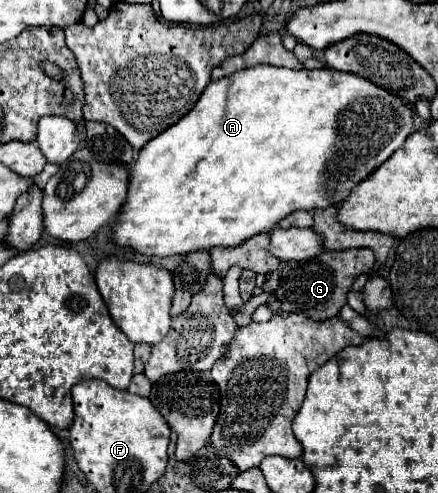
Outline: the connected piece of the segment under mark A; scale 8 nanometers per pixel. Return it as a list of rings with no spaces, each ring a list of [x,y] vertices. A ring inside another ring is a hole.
[[[255,65],[255,67],[251,67],[251,69],[243,69],[243,71],[239,71],[239,73],[233,73],[233,75],[229,75],[229,77],[225,77],[225,79],[219,79],[219,81],[211,81],[211,85],[207,85],[207,89],[205,89],[205,91],[203,91],[203,97],[199,97],[199,101],[197,101],[197,103],[195,103],[195,109],[191,109],[191,113],[187,113],[187,117],[183,117],[183,119],[181,119],[181,121],[179,121],[179,123],[175,123],[175,125],[171,125],[171,129],[165,129],[165,131],[163,131],[163,133],[161,133],[161,135],[159,135],[159,137],[153,137],[153,139],[151,139],[151,141],[149,141],[149,143],[147,143],[147,145],[145,145],[145,147],[143,147],[143,149],[141,149],[141,151],[139,151],[139,157],[137,157],[137,159],[135,159],[135,161],[133,161],[133,163],[131,163],[131,173],[129,173],[129,189],[127,189],[127,199],[125,199],[125,203],[123,203],[123,207],[121,207],[121,209],[119,209],[119,217],[117,217],[117,221],[115,221],[115,227],[113,227],[113,233],[111,233],[111,239],[113,239],[113,243],[115,243],[115,245],[119,245],[119,247],[129,247],[129,249],[133,249],[133,251],[135,251],[135,253],[141,253],[141,255],[147,255],[147,257],[169,257],[169,255],[187,255],[187,253],[191,253],[191,251],[201,251],[201,249],[207,249],[207,251],[209,251],[209,249],[213,249],[213,247],[237,247],[237,245],[241,245],[241,243],[243,243],[243,241],[247,241],[247,239],[251,239],[251,237],[255,237],[255,235],[259,235],[259,233],[269,233],[269,231],[271,231],[271,229],[275,229],[275,225],[277,225],[277,223],[279,223],[279,221],[281,221],[281,219],[285,219],[285,217],[287,217],[287,215],[289,215],[289,213],[293,213],[293,211],[299,211],[299,209],[303,209],[303,211],[313,211],[313,209],[325,209],[325,207],[331,207],[331,205],[341,205],[341,203],[343,203],[343,201],[345,201],[345,199],[347,199],[347,197],[349,197],[349,193],[351,193],[351,189],[353,189],[353,187],[355,187],[355,185],[357,185],[357,183],[361,183],[361,181],[363,181],[363,179],[365,179],[365,177],[367,177],[367,175],[371,175],[371,173],[373,173],[373,171],[375,171],[375,169],[377,169],[377,167],[379,167],[379,165],[381,165],[381,163],[385,163],[385,161],[387,161],[387,159],[389,159],[389,157],[391,157],[391,155],[393,155],[393,151],[397,151],[397,149],[399,149],[399,147],[401,147],[401,145],[403,145],[403,141],[405,141],[405,139],[407,139],[407,137],[409,137],[409,135],[411,135],[411,129],[413,129],[413,109],[411,109],[411,107],[409,107],[409,105],[407,105],[407,103],[403,103],[403,101],[399,101],[399,97],[395,97],[395,95],[391,95],[391,93],[387,93],[387,91],[383,91],[383,89],[379,89],[379,87],[377,87],[377,85],[371,85],[371,81],[367,81],[367,79],[363,79],[363,77],[355,77],[355,75],[353,75],[353,73],[339,73],[339,71],[333,71],[333,69],[313,69],[313,71],[309,71],[309,69],[301,69],[301,71],[293,71],[293,69],[283,69],[283,67],[273,67],[273,65]],[[341,141],[343,141],[343,167],[341,167],[341,165],[335,165],[335,161],[337,161],[337,151],[339,151],[339,143],[341,143]]]

